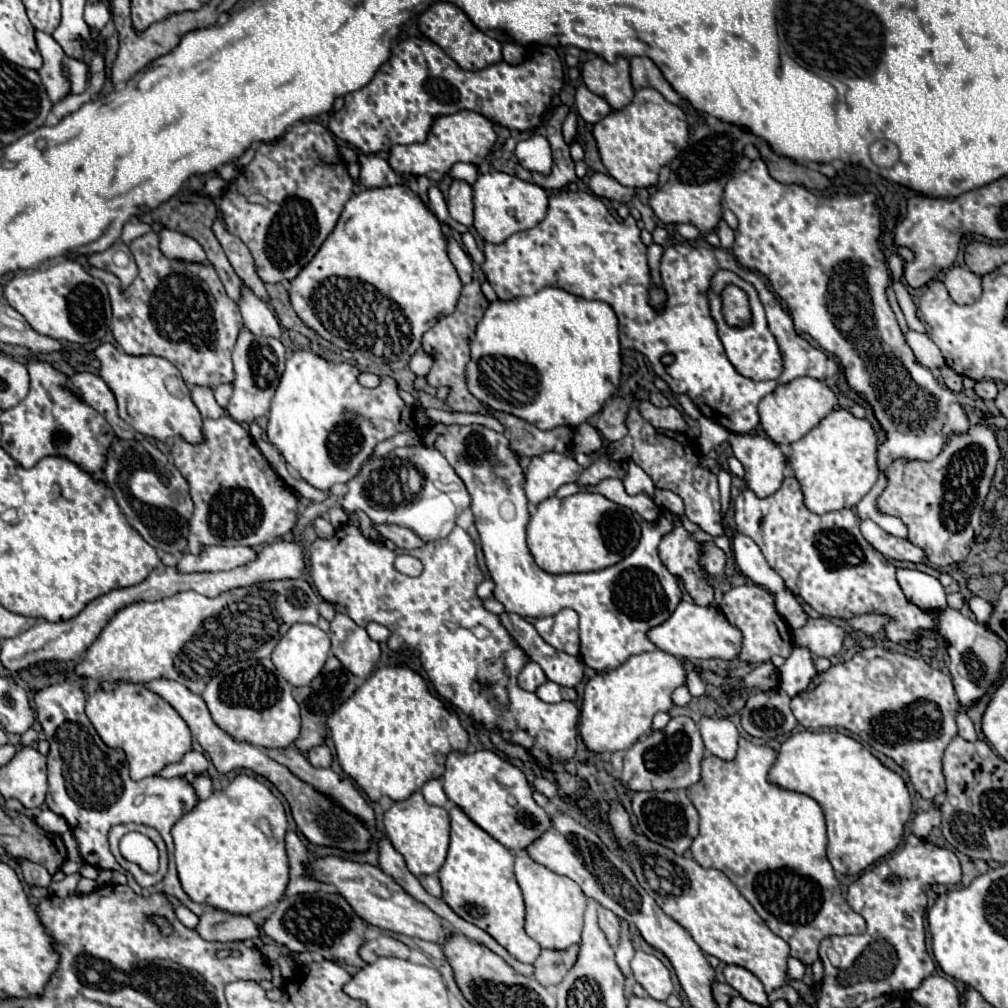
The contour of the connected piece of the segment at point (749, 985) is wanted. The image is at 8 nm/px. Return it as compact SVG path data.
M725 965L723 975L725 975L727 983L741 993L743 999L757 1003L761 1007L769 1007L767 993L765 993L761 981L751 971L747 971L745 967L739 967L739 965Z

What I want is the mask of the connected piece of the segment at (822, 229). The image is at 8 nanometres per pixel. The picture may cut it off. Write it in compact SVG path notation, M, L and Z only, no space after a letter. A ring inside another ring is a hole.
M755 159L745 173L739 173L727 183L723 199L739 219L733 247L737 261L751 271L763 273L769 279L775 293L785 299L797 333L811 335L825 351L831 351L841 359L847 383L869 401L875 417L887 431L886 440L878 446L877 460L882 472L875 487L857 503L857 515L861 519L875 521L895 537L907 537L907 527L901 519L885 517L885 513L877 509L877 497L887 484L884 470L895 459L933 461L941 453L947 435L953 431L949 429L949 421L959 421L959 433L969 429L969 421L957 403L955 393L947 387L941 387L933 373L917 363L895 321L895 313L889 307L885 291L891 285L891 277L877 241L881 235L881 221L875 195L867 191L853 195L835 193L819 199L815 193L803 189L801 185L783 185L775 181L769 175L763 159Z

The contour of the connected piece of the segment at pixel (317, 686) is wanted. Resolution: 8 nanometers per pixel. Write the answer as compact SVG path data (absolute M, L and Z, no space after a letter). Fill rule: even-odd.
M331 655L331 657L327 659L323 671L321 671L309 685L305 685L305 687L293 687L293 697L295 697L295 701L297 701L299 707L301 707L301 719L303 719L301 733L299 733L297 741L295 741L295 747L297 747L299 751L305 753L305 751L309 751L309 749L315 747L315 745L323 745L323 743L325 743L325 739L327 739L327 725L325 725L327 717L329 717L343 701L347 701L347 699L355 693L355 689L357 689L357 679L355 679L355 675L351 675L351 673L341 665L341 661L339 661L335 655Z

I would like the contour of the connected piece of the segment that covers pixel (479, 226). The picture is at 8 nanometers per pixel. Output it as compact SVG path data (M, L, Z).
M501 171L479 175L477 183L473 185L473 203L475 229L489 243L503 243L509 235L531 229L533 225L541 223L547 213L547 193L543 187Z

